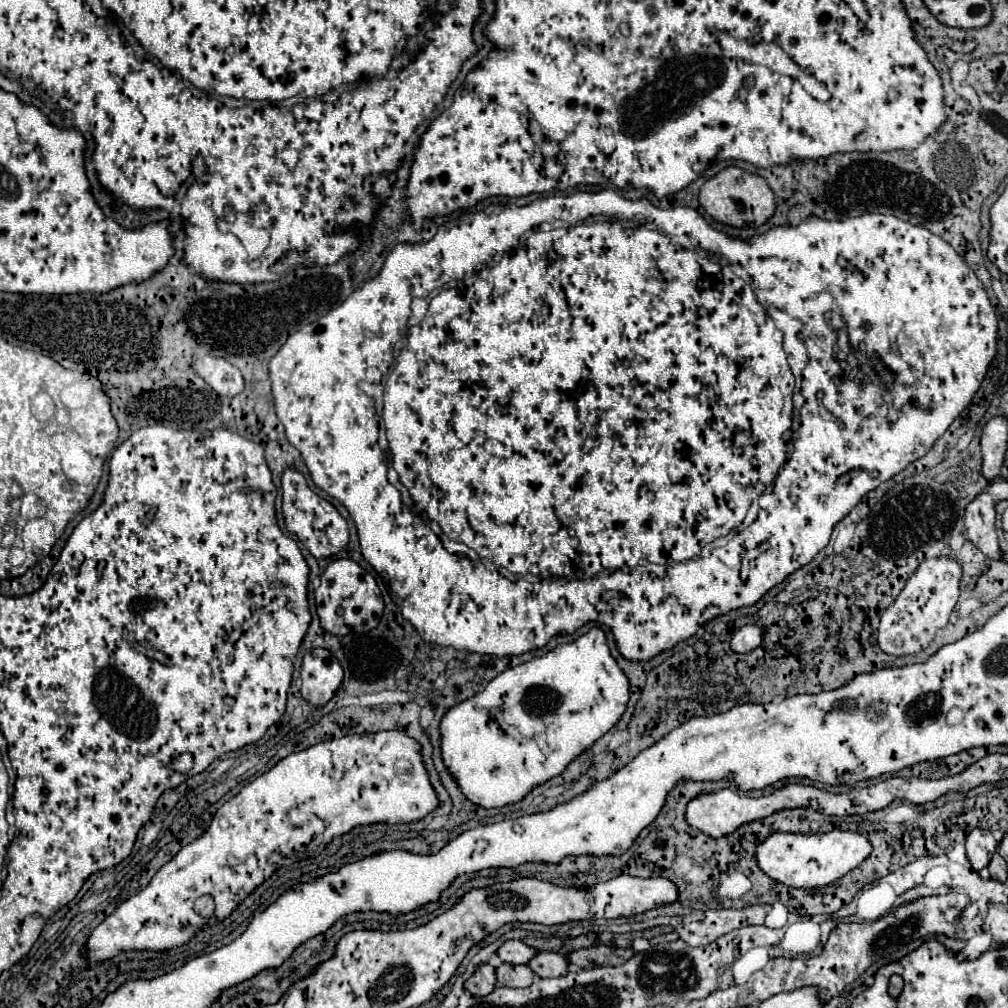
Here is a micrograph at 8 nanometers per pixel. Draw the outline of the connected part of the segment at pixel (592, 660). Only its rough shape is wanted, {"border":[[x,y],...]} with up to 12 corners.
{"border":[[594,627],[440,721],[470,803],[516,803],[626,711]]}

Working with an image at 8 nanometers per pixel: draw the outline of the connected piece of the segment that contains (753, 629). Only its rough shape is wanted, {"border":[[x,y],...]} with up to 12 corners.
{"border":[[744,625],[734,633],[734,653],[750,653],[762,643],[762,629]]}

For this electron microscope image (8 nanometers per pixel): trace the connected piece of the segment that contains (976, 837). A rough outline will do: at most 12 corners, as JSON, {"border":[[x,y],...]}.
{"border":[[988,829],[966,837],[966,855],[976,871],[988,865],[998,841]]}

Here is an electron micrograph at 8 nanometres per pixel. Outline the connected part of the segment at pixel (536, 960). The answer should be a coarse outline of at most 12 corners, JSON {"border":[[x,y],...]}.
{"border":[[538,951],[528,967],[538,977],[568,973],[568,961],[554,951]]}

